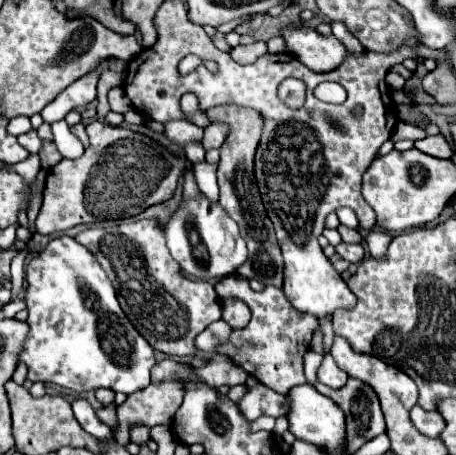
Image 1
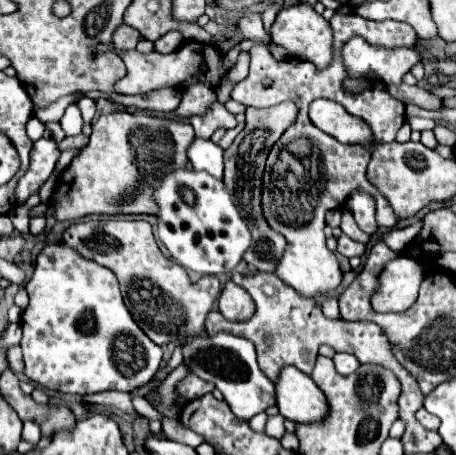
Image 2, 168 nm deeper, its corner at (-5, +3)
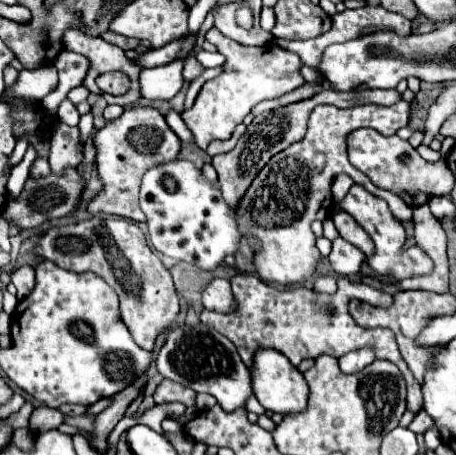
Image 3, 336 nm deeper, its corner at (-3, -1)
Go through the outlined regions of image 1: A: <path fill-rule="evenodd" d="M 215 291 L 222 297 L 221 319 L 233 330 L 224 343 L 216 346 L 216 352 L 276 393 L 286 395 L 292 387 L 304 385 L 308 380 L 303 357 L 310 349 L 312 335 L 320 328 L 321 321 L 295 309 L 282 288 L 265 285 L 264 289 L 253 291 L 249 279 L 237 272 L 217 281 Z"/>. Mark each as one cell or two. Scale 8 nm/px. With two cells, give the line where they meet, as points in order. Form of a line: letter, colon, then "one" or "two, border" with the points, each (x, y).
A: two, border (222, 297), (237, 297), (243, 300), (250, 310), (250, 319), (242, 327), (232, 329)

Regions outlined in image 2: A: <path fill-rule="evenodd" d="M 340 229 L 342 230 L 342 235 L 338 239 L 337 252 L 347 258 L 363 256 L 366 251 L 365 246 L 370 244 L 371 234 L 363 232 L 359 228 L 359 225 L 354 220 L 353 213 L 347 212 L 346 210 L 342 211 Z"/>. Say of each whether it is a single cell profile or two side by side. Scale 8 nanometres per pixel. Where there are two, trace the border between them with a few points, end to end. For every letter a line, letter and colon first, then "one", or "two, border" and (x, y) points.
A: two, border (342, 234), (344, 233), (348, 237), (366, 244)

